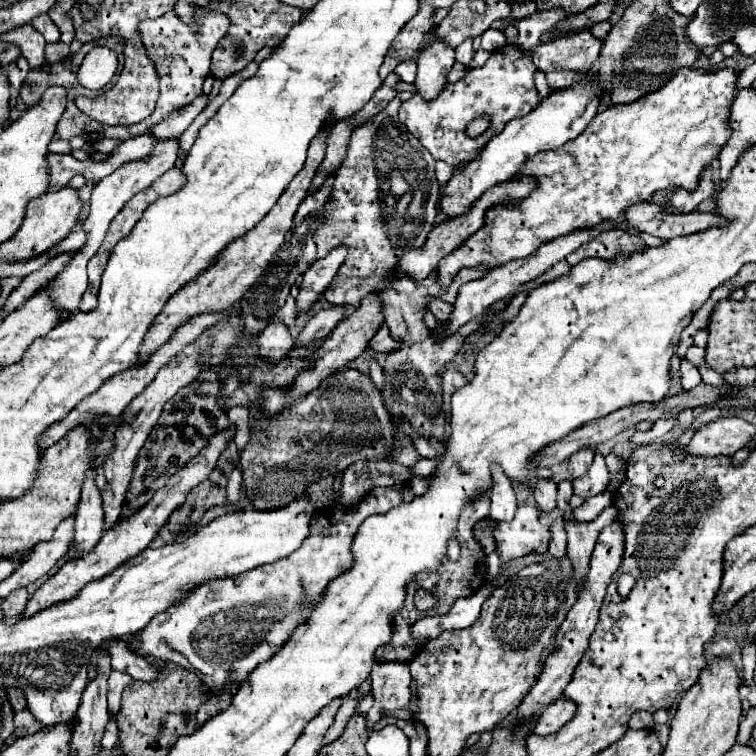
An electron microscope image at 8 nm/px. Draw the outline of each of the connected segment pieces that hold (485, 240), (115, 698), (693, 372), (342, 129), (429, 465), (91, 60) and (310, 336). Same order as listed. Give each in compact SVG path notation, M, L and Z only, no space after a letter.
M679 68L663 88L641 96L629 104L609 106L593 118L583 134L565 142L557 150L547 150L533 156L521 168L521 176L537 178L537 190L525 200L509 206L493 206L485 214L485 226L479 234L471 234L457 250L439 262L439 282L449 286L453 276L461 268L473 268L477 264L501 266L515 258L525 258L533 254L543 242L557 236L569 234L579 228L591 228L605 218L621 224L625 206L649 200L657 190L681 186L685 190L695 190L699 178L711 168L711 162L719 156L725 142L731 138L733 130L729 124L729 106L737 96L739 72L735 68L701 70L701 68Z
M112 670L108 679L107 700L109 713L113 718L117 716L117 712L121 708L121 692L129 684L133 684L133 678L131 676L127 673Z
M687 358L681 360L681 380L683 380L683 388L685 390L693 390L701 382L699 370Z
M351 116L351 118L345 118L345 120L339 120L331 132L329 132L329 138L327 138L327 154L325 154L325 160L321 162L319 166L319 172L315 174L313 178L313 188L319 188L323 184L323 180L327 176L331 176L343 162L345 154L347 154L347 144L349 144L349 136L351 132L361 124L361 120L357 116Z
M419 458L417 462L415 462L415 466L411 468L411 472L413 472L413 476L417 478L427 478L429 474L433 474L433 466L435 466L437 462L435 460L429 460L429 458Z
M97 45L85 56L77 71L77 80L88 89L98 90L111 82L118 64L113 50Z
M331 306L327 310L319 310L313 314L313 318L307 322L303 332L299 334L301 344L309 344L313 340L323 340L331 334L331 330L343 320L347 306Z

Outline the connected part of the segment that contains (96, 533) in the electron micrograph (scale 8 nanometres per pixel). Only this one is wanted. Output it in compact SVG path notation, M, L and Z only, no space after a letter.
M89 470L85 478L85 486L81 492L81 502L77 506L77 526L75 526L75 550L77 554L87 554L91 552L97 542L101 540L105 532L105 514L101 506L101 492L97 486L93 486L95 470Z

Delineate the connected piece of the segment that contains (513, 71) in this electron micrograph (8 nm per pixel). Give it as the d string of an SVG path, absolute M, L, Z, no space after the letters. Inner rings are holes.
M507 44L499 50L493 50L489 60L481 68L469 68L465 78L455 84L447 84L437 98L425 100L421 94L411 96L411 100L403 102L399 108L399 120L407 126L407 130L433 154L435 160L443 160L451 166L457 162L467 162L473 158L473 150L477 146L485 146L495 134L499 134L505 124L513 118L525 116L539 102L537 88L533 84L533 60L529 52L519 50L513 44ZM479 116L487 116L489 128L477 136L467 136L467 124Z

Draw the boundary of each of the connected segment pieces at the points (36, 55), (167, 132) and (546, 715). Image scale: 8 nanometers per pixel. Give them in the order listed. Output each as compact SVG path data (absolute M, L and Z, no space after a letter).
M27 24L23 28L17 28L15 32L3 34L1 40L15 42L21 48L21 54L27 58L31 70L41 68L41 64L43 64L43 50L45 50L47 42L31 24Z
M199 94L191 104L187 104L185 108L173 112L165 122L157 124L157 130L151 130L151 134L157 134L159 138L179 138L189 126L191 122L203 112L203 108L209 104L209 94Z
M561 696L557 702L549 704L537 718L535 726L533 726L533 734L537 736L549 736L553 732L557 732L563 724L567 724L575 714L575 704L571 700L567 700L565 696Z

